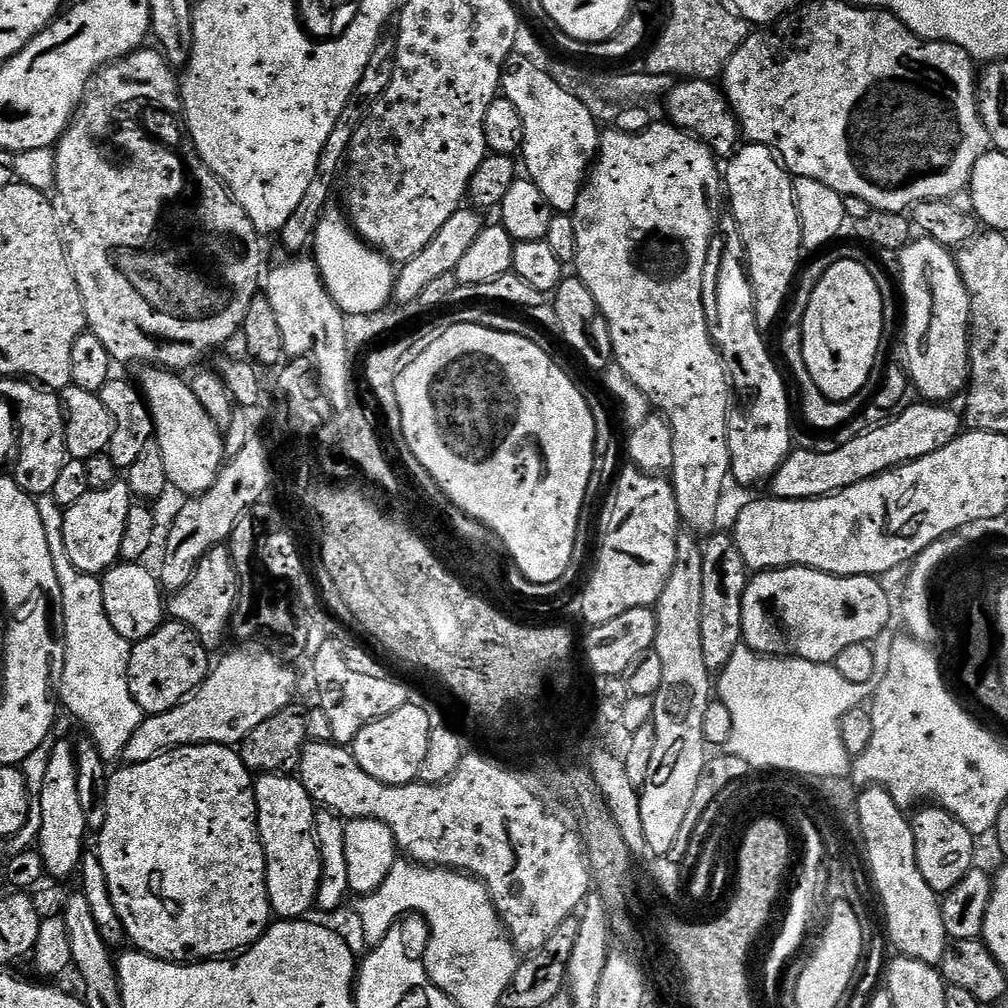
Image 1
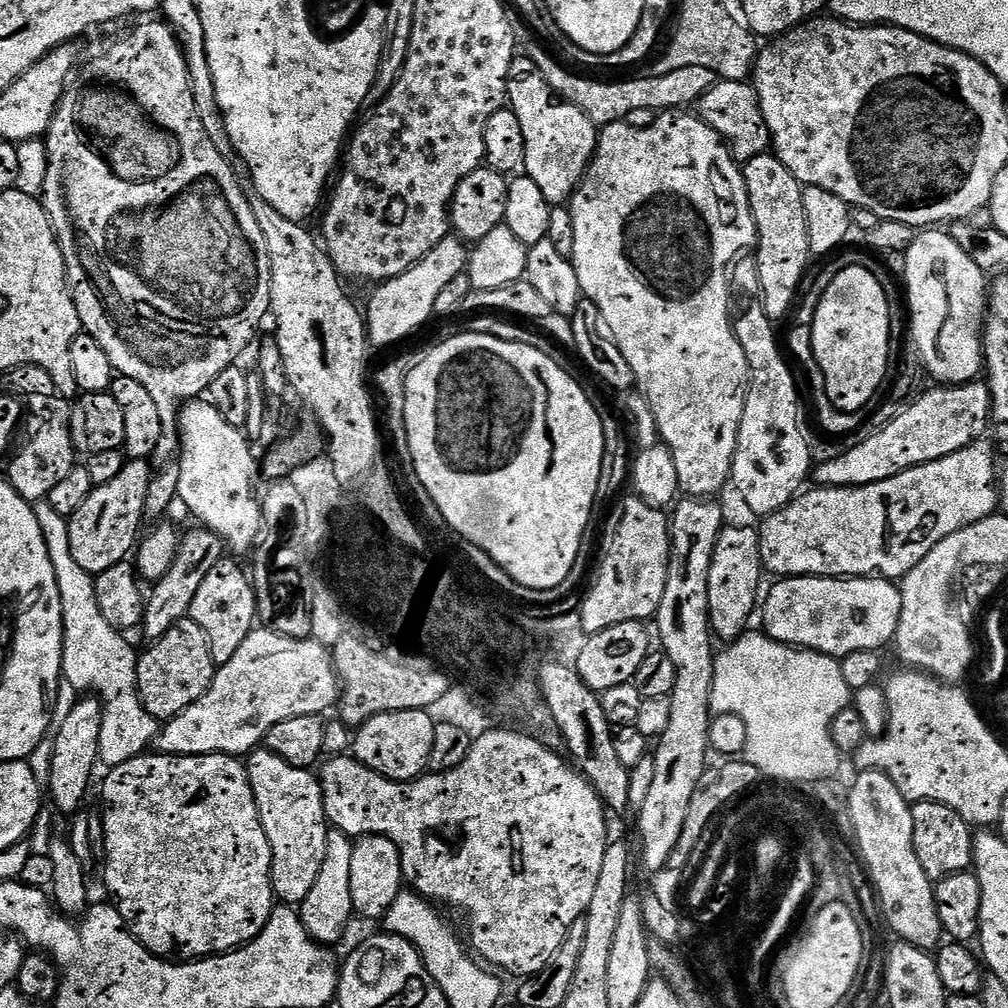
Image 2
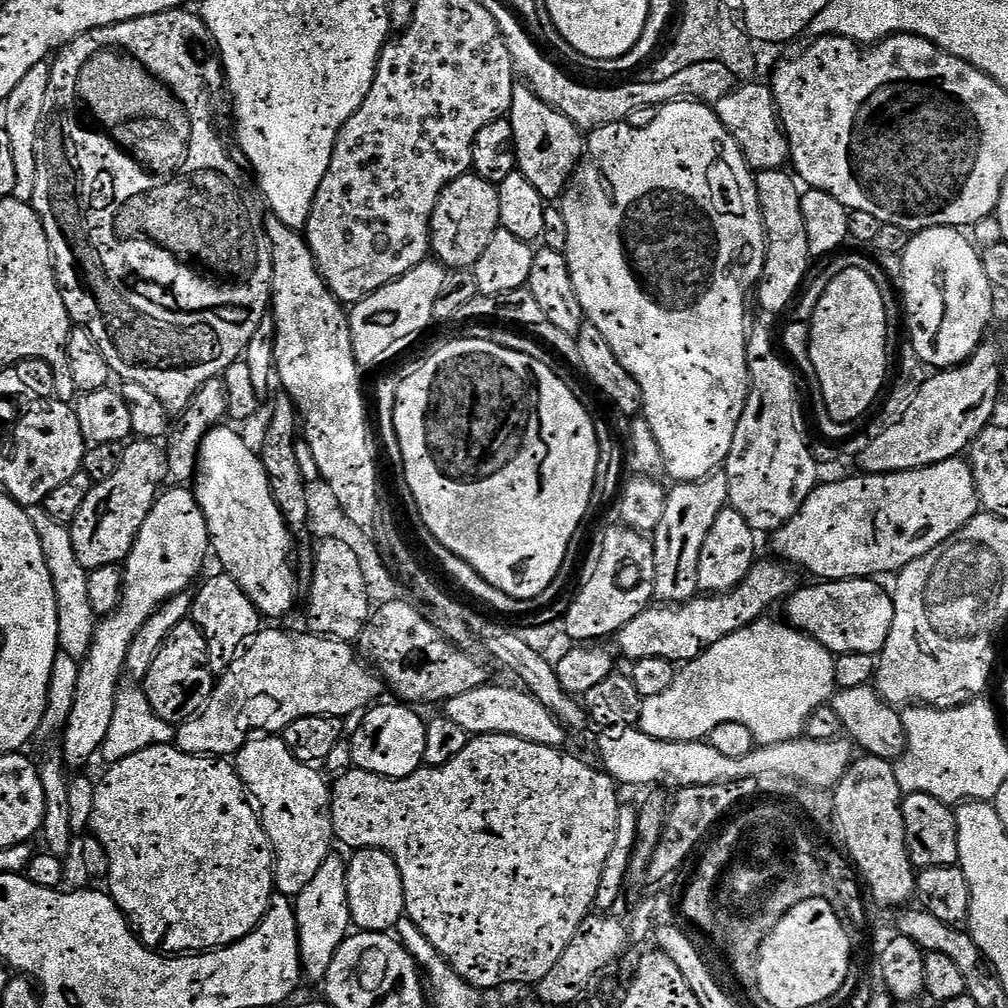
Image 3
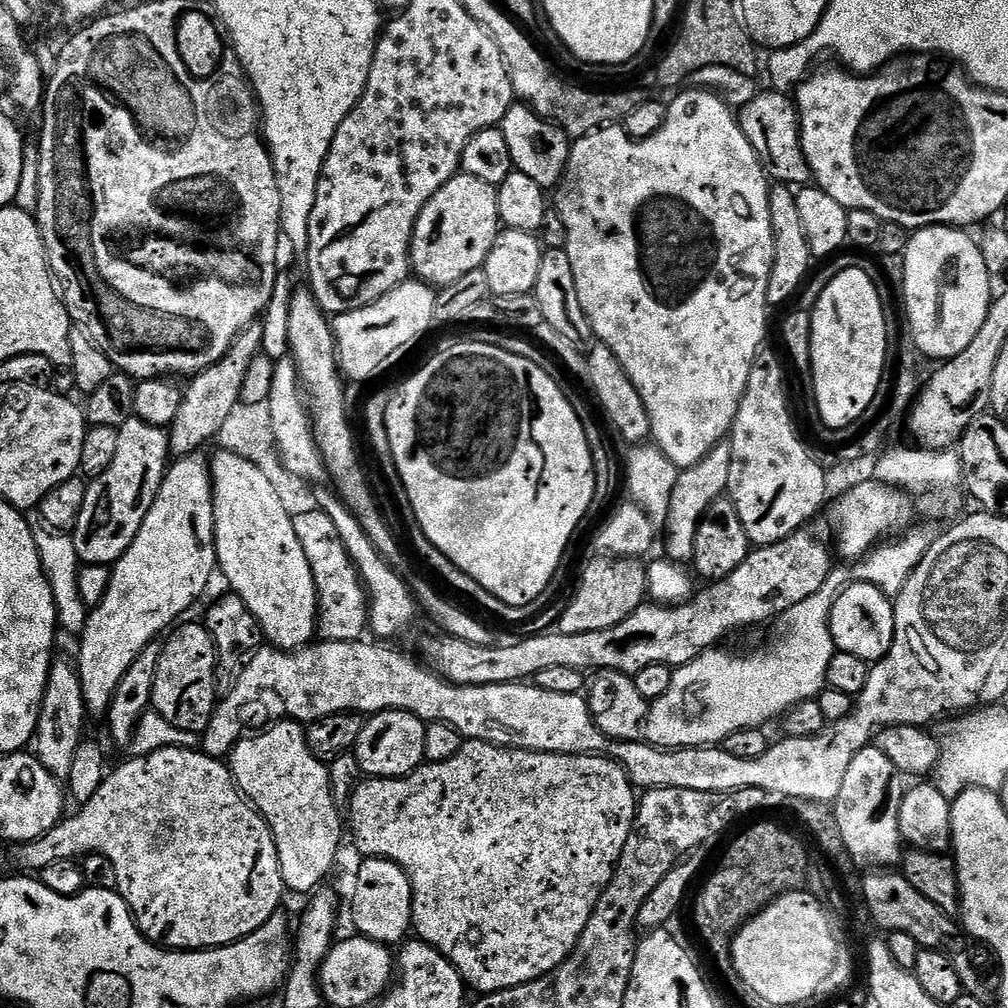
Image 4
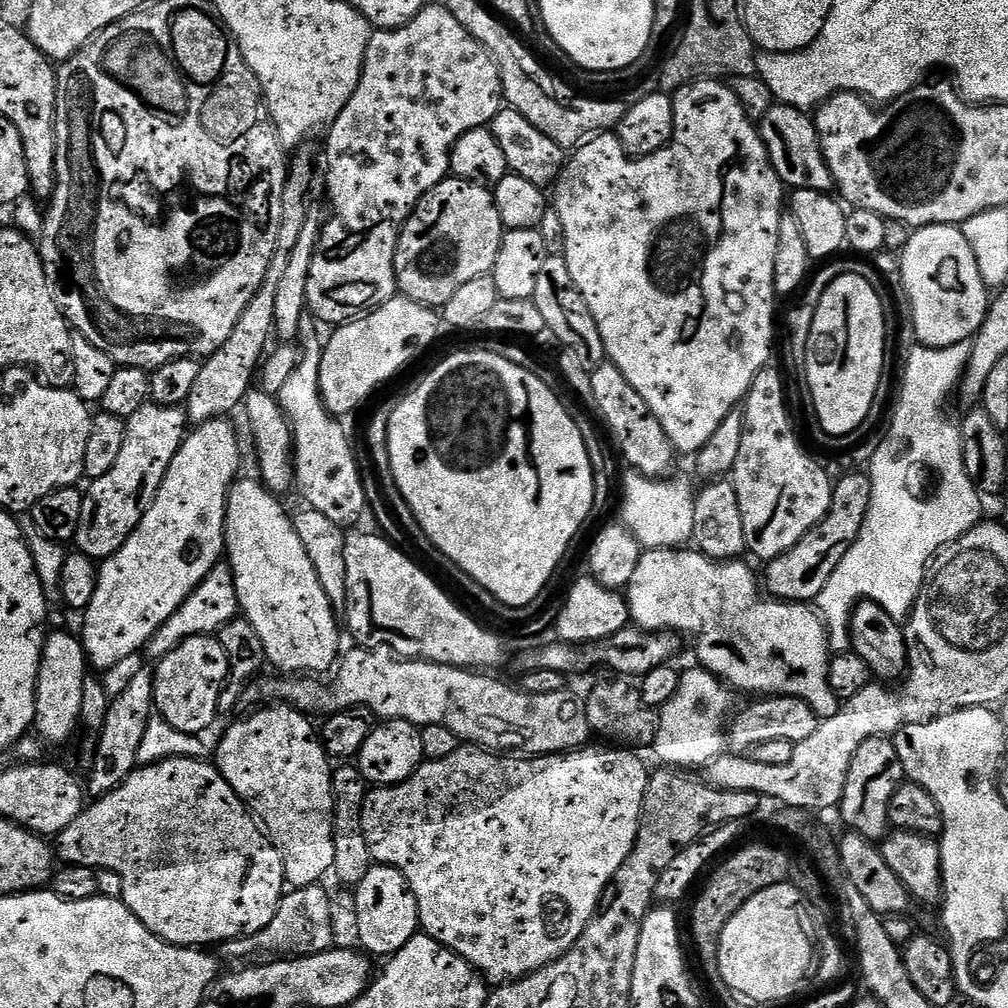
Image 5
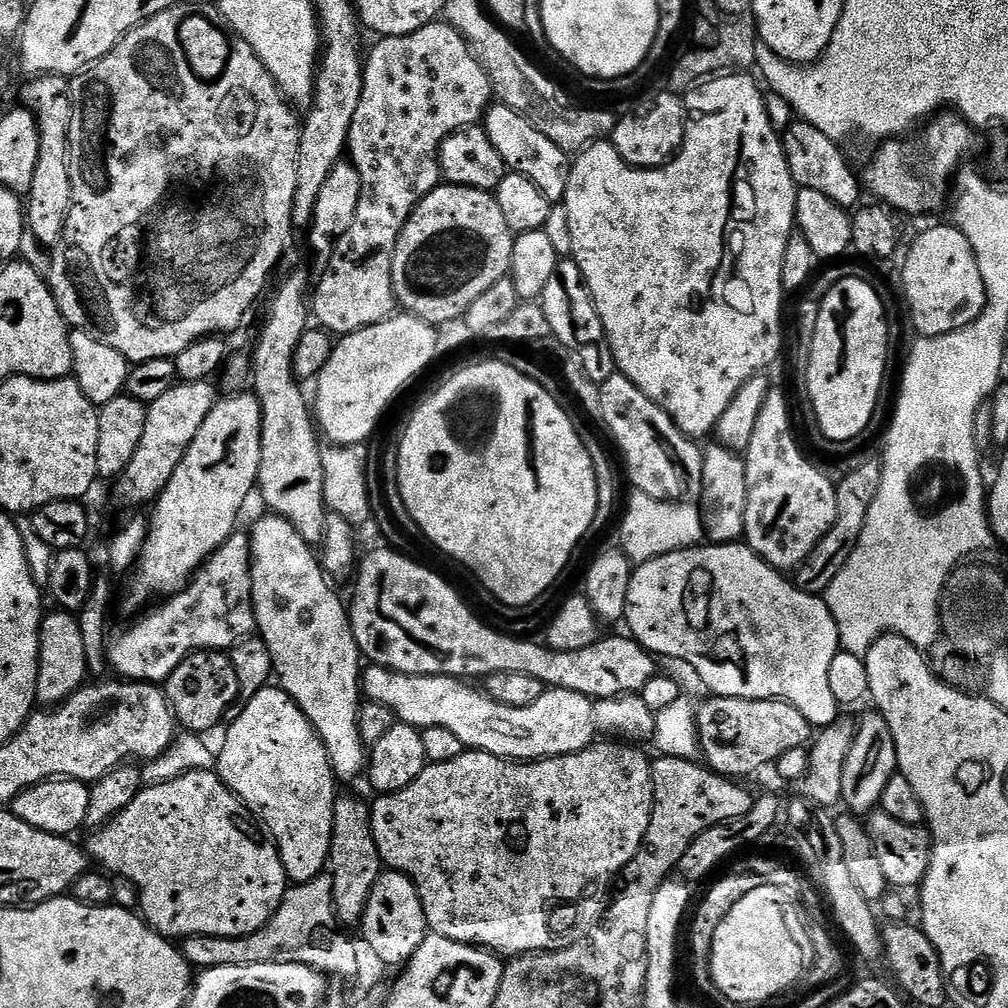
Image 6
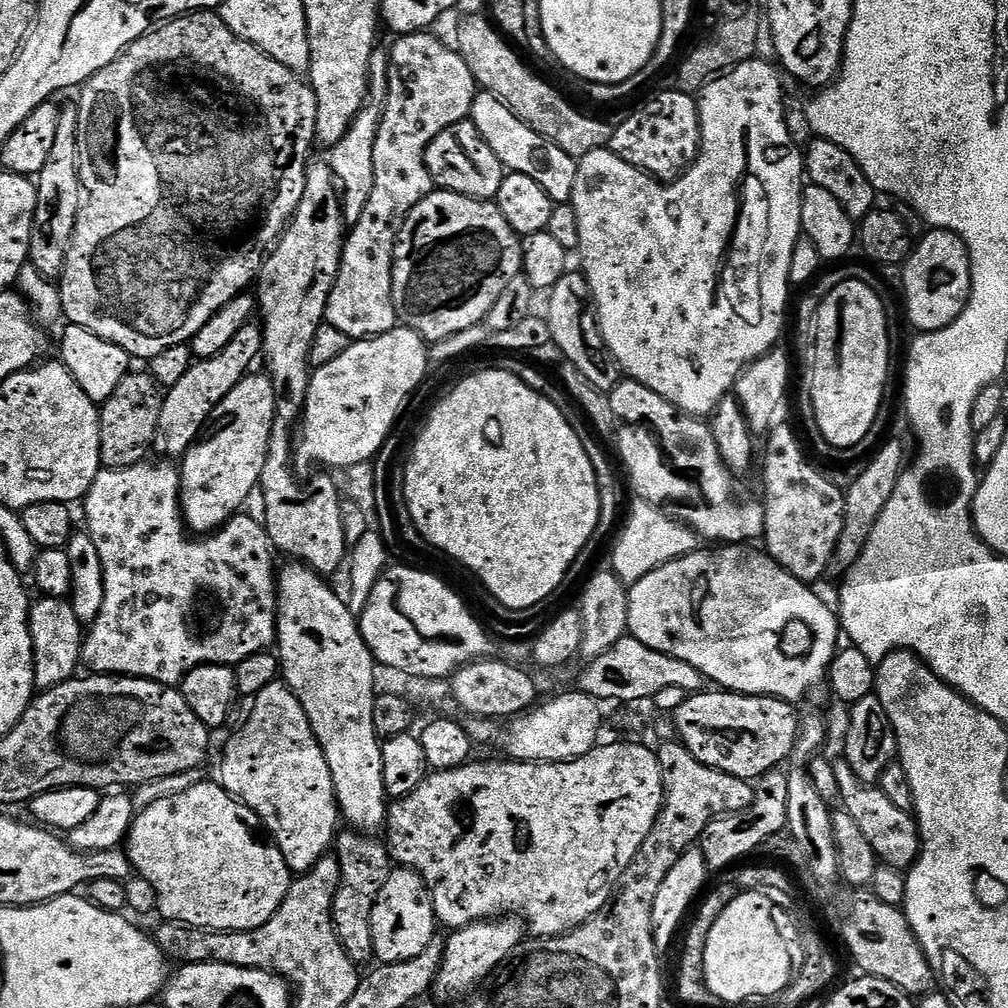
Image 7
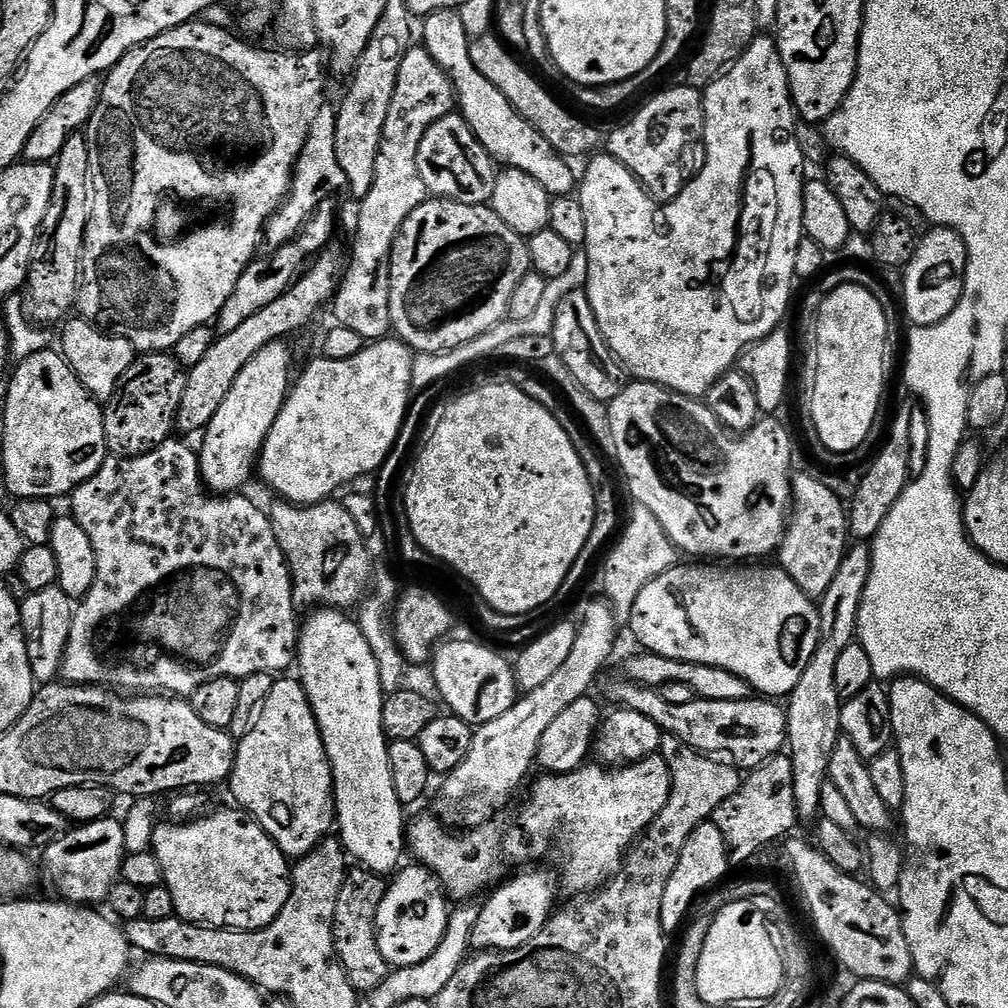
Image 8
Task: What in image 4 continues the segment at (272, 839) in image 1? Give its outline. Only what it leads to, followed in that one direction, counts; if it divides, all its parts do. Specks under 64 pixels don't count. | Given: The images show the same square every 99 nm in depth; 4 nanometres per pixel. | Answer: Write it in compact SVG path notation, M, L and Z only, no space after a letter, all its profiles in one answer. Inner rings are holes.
M281 720L255 734L245 735L232 747L230 767L237 788L264 817L272 831L285 889L289 893L315 893L323 885L320 883L331 874L340 852L340 812L336 809L338 800L332 790L329 765L317 760L310 750L305 725L294 720Z

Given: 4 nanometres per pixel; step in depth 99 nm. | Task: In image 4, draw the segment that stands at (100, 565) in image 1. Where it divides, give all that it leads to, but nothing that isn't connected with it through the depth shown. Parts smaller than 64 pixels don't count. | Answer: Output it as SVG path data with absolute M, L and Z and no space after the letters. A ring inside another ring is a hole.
M130 418L118 430L118 450L106 474L95 477L88 485L78 526L70 534L84 564L115 565L134 542L154 498L170 467L168 433L158 426Z

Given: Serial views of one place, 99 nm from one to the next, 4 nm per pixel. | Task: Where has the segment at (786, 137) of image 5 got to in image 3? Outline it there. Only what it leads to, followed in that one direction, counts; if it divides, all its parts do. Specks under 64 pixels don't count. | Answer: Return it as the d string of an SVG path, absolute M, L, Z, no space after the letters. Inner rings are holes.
M741 83L718 100L714 105L718 122L722 122L722 126L726 126L726 130L740 143L744 160L753 173L783 169L789 163L788 140L784 136L780 116L776 113L774 94L767 83L756 83Z

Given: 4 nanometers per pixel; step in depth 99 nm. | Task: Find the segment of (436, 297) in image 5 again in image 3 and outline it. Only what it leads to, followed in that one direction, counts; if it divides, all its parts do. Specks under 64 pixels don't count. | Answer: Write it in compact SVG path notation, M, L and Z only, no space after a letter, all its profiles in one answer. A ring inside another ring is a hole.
M469 174L459 176L438 198L432 215L432 242L430 252L445 269L472 268L482 258L490 238L500 228L497 185L486 182L481 176Z

